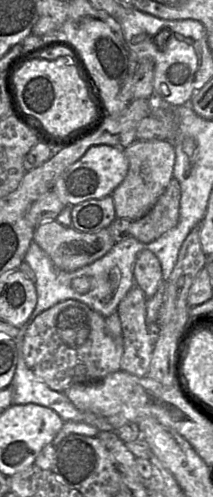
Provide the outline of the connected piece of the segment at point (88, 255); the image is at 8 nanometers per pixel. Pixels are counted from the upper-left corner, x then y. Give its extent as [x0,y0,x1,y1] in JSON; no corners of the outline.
[35,221,115,272]

